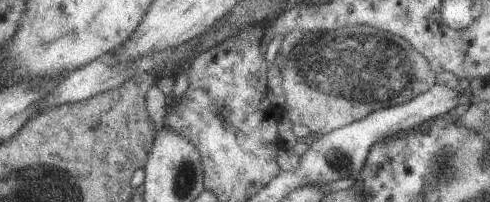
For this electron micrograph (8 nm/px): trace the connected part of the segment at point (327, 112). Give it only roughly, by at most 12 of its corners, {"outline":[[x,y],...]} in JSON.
{"outline":[[304,33],[284,116],[319,136],[438,83],[404,38]]}

